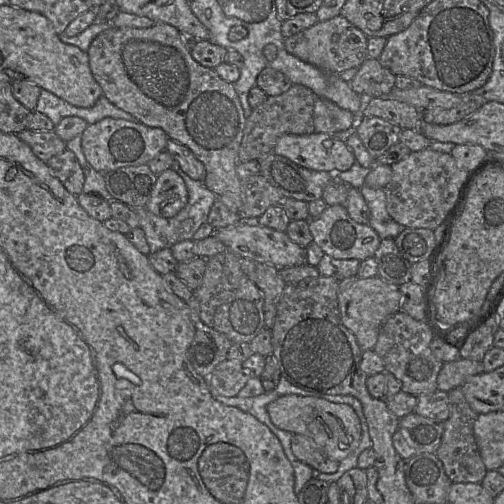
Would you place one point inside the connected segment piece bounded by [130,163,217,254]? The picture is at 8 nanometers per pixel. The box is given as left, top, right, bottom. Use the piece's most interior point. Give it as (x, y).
(161, 233)

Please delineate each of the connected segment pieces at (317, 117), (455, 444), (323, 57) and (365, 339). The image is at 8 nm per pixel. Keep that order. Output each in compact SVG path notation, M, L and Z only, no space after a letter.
M316 98L313 109L314 133L334 134L350 128L355 115L342 109L334 102L323 98Z
M460 388L450 390L448 396L450 415L444 421L444 432L436 455L452 483L481 483L488 469L482 460L473 431L479 413L470 407Z
M336 16L326 21L318 21L313 26L284 40L286 51L303 62L325 72L341 74L351 68L359 68L368 58L368 37L346 18Z
M353 276L339 281L338 304L341 321L355 335L363 351L373 349L384 321L401 310L400 300L398 285L379 276L372 278Z

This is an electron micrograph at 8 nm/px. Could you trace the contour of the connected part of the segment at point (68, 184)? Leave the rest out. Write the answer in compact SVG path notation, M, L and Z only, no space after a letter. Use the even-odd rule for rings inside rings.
M66 149L46 164L70 194L78 196L82 193L84 173L73 152Z

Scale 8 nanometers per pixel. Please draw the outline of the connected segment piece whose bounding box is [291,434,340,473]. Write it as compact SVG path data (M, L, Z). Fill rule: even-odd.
M293 434L291 449L294 456L313 469L324 473L335 473L339 469L340 461L328 457L310 438Z

